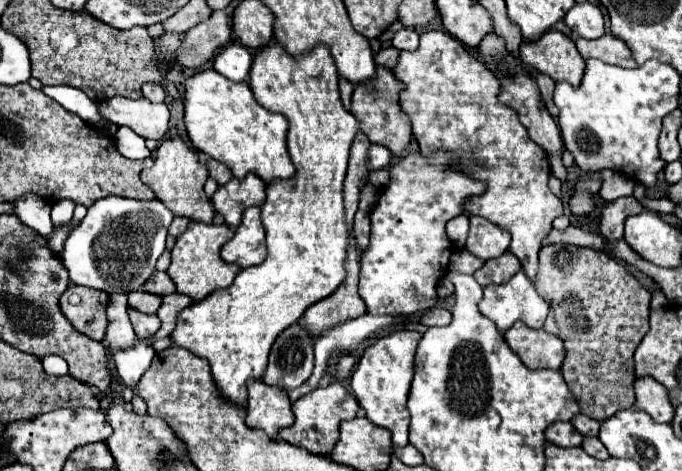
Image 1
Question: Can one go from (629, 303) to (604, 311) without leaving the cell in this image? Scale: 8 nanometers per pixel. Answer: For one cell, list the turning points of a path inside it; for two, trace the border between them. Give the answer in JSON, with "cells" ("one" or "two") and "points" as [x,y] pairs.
{"cells":"one","points":[[622,307]]}

